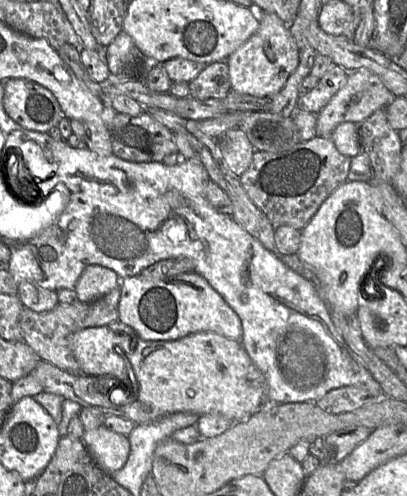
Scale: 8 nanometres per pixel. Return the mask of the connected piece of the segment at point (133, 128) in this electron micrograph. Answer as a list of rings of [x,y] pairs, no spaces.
[[[146,111],[137,116],[117,113],[108,126],[108,130],[112,143],[112,155],[126,161],[136,163],[162,162],[166,156],[178,152],[174,132]]]

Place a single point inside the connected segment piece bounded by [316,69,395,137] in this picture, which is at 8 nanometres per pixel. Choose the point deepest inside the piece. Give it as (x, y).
(363, 93)

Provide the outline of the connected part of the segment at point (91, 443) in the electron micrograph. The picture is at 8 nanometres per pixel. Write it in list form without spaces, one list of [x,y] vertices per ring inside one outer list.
[[[105,425],[85,430],[82,440],[98,466],[108,474],[119,471],[128,460],[129,437],[113,432]]]

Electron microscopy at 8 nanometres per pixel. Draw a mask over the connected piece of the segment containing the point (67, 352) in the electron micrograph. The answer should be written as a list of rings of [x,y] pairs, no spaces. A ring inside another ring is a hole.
[[[120,285],[111,292],[93,302],[75,301],[70,304],[59,303],[54,309],[46,312],[35,312],[23,307],[20,315],[20,326],[24,342],[26,342],[38,356],[57,368],[73,375],[81,375],[81,368],[72,349],[73,335],[85,328],[101,327],[118,320],[118,303],[120,299]]]

